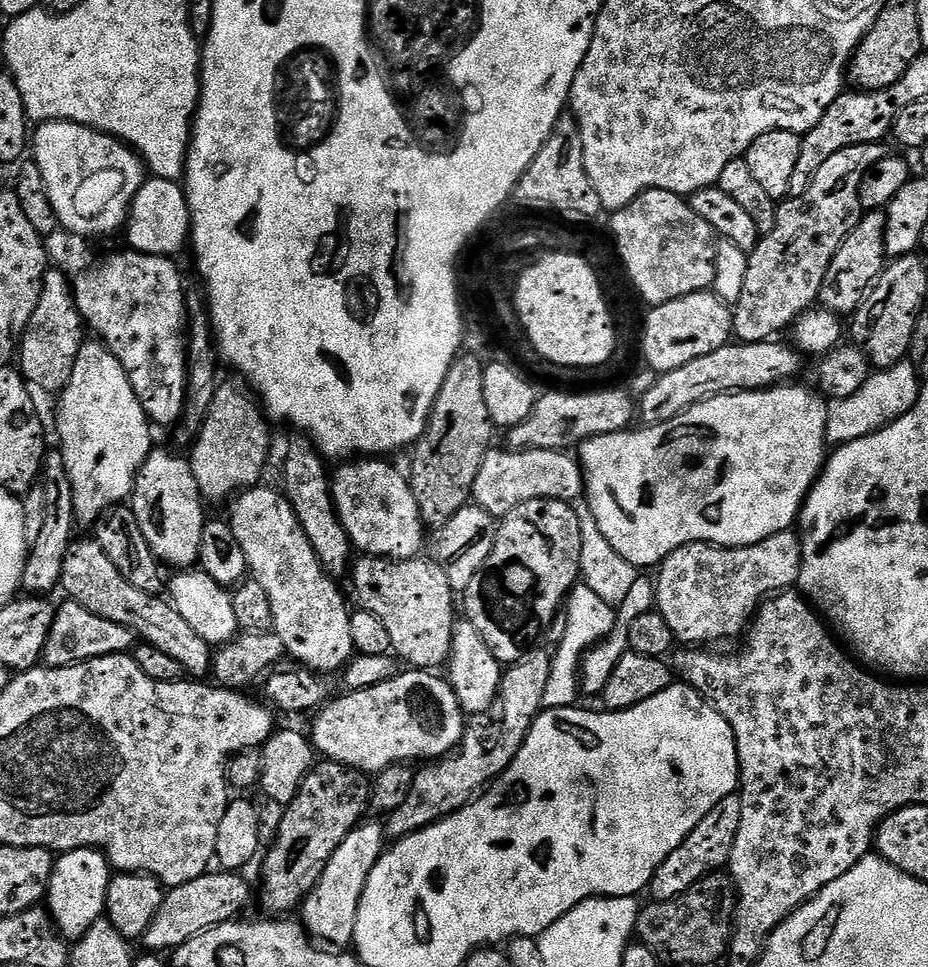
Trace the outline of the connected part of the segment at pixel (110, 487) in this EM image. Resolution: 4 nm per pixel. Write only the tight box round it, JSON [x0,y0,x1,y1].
[56,338,154,525]

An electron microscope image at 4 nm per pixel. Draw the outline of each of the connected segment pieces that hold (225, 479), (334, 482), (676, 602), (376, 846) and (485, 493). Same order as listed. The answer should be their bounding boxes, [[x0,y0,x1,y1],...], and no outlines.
[[189,380,272,498],[330,458,426,560],[654,531,802,646],[302,823,386,946],[472,447,585,518]]

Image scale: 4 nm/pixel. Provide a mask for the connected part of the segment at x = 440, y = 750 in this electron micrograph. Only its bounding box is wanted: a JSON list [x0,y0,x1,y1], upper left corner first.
[310,670,466,774]

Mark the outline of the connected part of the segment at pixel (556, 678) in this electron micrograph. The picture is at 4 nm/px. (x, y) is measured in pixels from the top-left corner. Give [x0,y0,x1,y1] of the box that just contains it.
[544,583,616,708]

